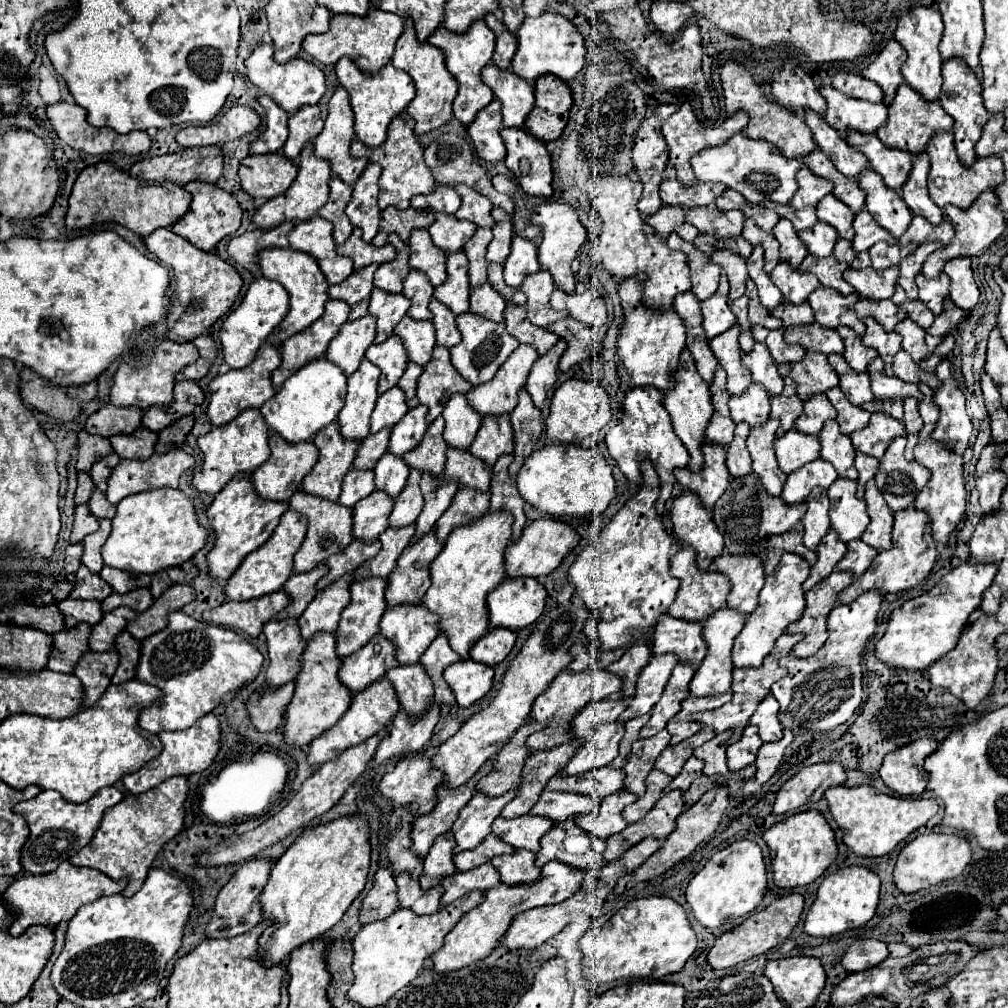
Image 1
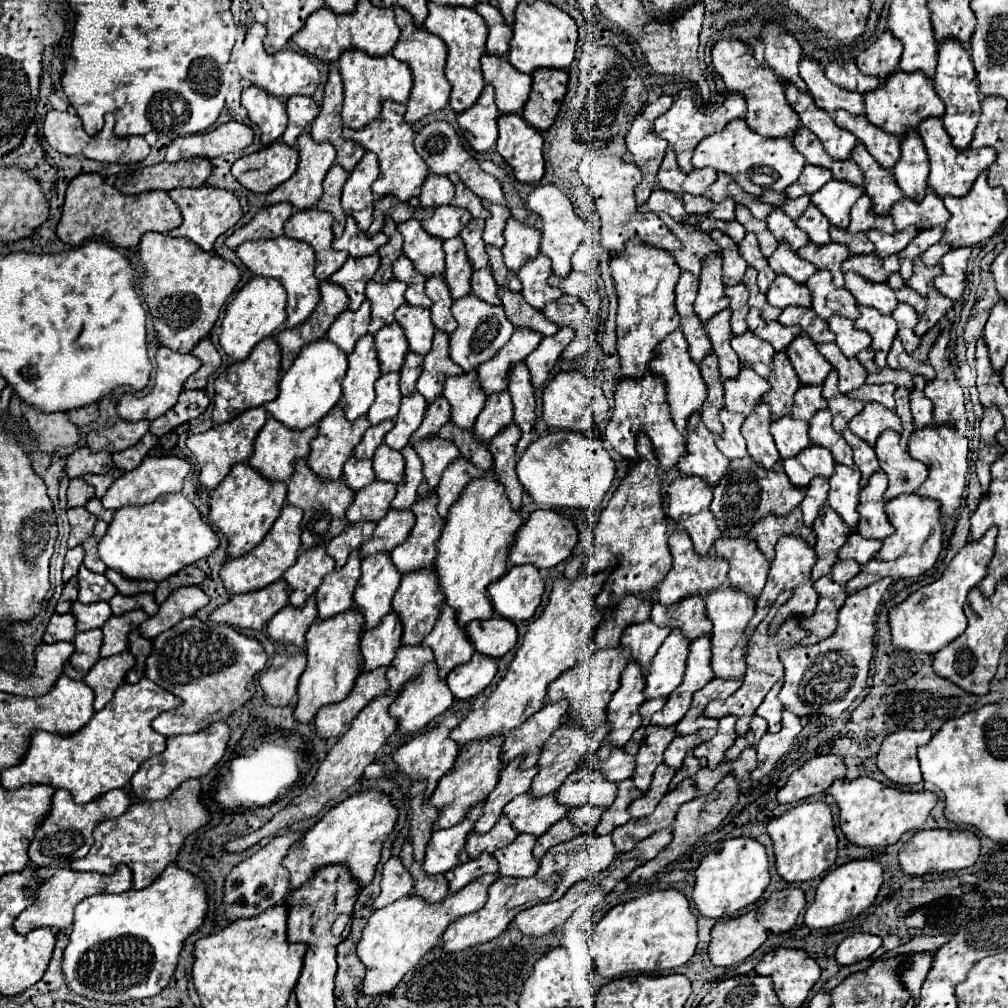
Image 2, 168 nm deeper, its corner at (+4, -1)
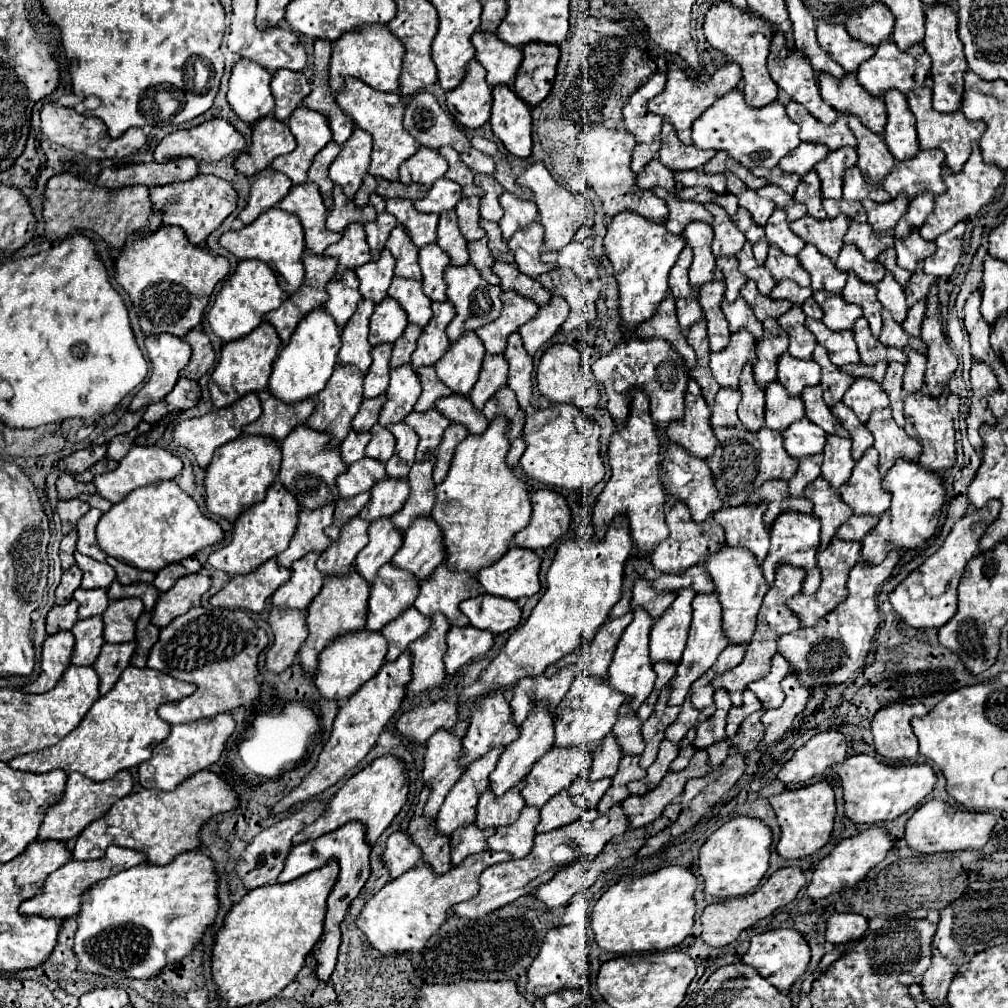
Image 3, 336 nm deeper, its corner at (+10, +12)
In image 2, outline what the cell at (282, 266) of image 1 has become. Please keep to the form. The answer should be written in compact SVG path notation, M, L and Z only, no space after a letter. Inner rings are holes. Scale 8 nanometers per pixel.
M279 236L273 240L245 242L235 252L241 258L241 262L251 270L251 274L275 278L287 290L287 324L285 324L285 328L295 328L311 316L311 312L319 304L321 294L317 288L319 282L317 282L315 272L313 272L315 270L315 254L313 254L313 248L309 244Z

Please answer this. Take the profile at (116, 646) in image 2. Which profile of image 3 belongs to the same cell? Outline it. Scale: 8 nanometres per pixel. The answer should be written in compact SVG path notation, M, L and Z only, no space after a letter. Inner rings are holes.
M135 597L111 601L103 613L105 621L105 641L107 643L127 643L135 639L135 623L143 613L143 603Z

